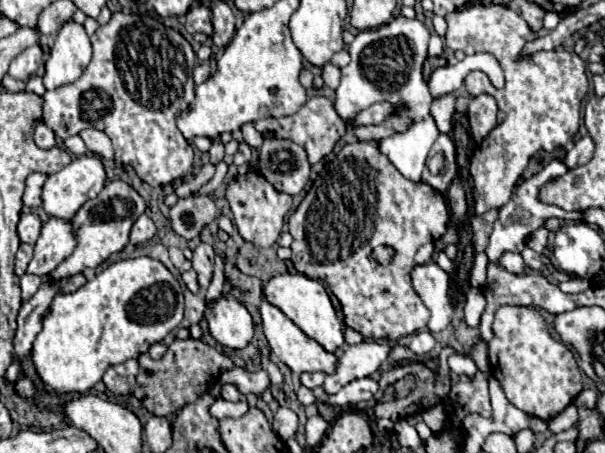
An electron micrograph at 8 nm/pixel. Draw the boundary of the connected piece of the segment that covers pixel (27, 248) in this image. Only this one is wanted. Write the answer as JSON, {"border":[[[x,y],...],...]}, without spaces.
{"border":[[[26,243],[20,245],[20,249],[18,249],[18,253],[16,253],[16,275],[18,275],[18,277],[22,277],[22,275],[26,273],[28,263],[30,263],[30,259],[32,259],[32,253],[34,253],[34,247],[32,247],[32,245],[26,245]]]}

